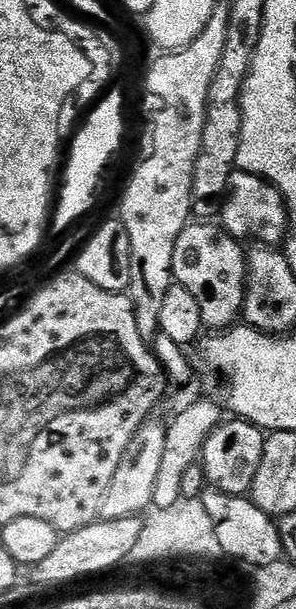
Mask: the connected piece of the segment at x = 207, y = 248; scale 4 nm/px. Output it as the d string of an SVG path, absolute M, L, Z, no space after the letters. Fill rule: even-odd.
M188 223L183 228L173 251L171 276L197 299L201 319L208 330L229 329L240 320L247 290L247 253L218 224Z

